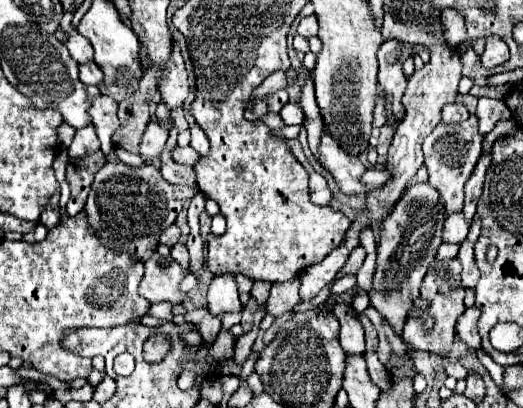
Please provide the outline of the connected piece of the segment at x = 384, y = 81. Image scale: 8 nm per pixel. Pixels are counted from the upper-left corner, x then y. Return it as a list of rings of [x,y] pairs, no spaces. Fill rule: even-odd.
[[[384,41],[380,51],[378,51],[378,85],[380,91],[386,95],[390,101],[390,111],[392,119],[400,123],[404,119],[404,105],[402,105],[402,95],[406,89],[406,77],[402,73],[402,63],[406,57],[412,55],[410,49],[402,47],[400,41]]]

